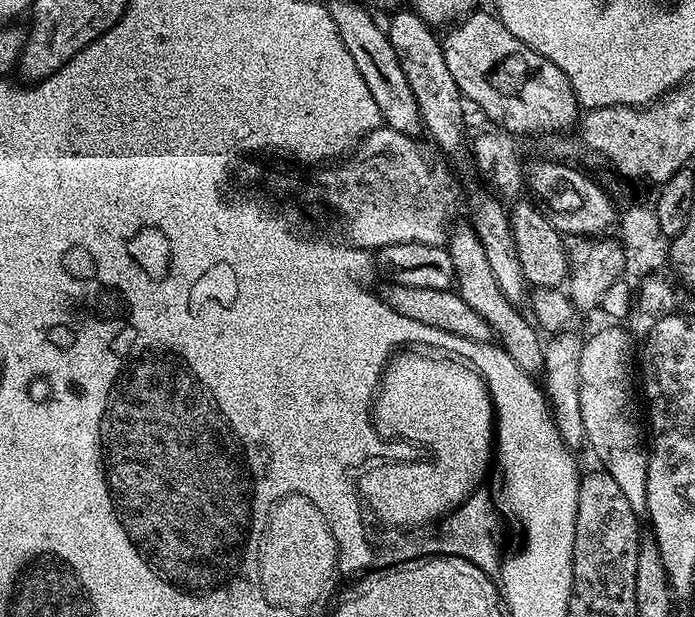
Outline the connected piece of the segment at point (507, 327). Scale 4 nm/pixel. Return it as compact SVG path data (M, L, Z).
M464 222L457 228L453 227L448 233L446 247L450 258L454 262L456 275L455 291L459 292L462 302L466 302L480 317L486 318L491 326L493 335L499 345L504 347L506 354L518 362L518 366L529 374L540 374L544 370L544 344L540 340L541 333L537 325L529 317L520 314L521 309L502 294L502 286L498 286L493 271L490 270L490 261L486 258L486 250L482 250L482 242L478 234L472 229L471 223Z

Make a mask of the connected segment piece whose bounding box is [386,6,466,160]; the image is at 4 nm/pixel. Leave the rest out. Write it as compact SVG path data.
M404 6L393 11L386 23L386 31L390 38L390 46L394 46L394 54L398 54L398 66L402 66L402 74L406 74L406 82L410 82L410 90L414 90L414 98L418 98L418 110L420 111L421 125L432 135L432 140L448 156L460 160L464 156L464 108L466 101L460 95L458 82L450 74L446 67L444 57L444 45L439 35L435 36L433 25L425 23L424 19L413 12L411 8Z

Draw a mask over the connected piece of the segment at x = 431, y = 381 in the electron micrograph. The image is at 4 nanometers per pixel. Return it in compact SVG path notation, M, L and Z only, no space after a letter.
M404 350L392 357L394 368L396 368L396 384L394 388L380 389L380 408L372 411L372 422L380 427L380 432L384 432L384 436L400 436L411 440L412 447L415 452L415 462L411 464L402 464L395 468L388 476L377 476L373 474L370 478L364 480L361 492L364 495L363 503L381 520L384 524L389 524L392 528L420 528L423 524L432 524L443 521L444 516L454 510L459 504L464 504L473 496L476 487L484 478L484 471L489 471L490 463L488 460L488 404L492 401L488 388L484 385L484 380L480 377L471 366L461 362L456 358L444 358L448 360L439 360L436 356L422 356L418 350Z

